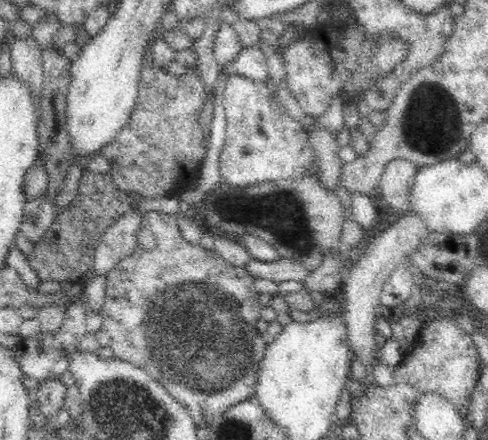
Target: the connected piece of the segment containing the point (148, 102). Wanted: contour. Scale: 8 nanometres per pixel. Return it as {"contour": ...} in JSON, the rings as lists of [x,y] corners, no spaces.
{"contour":[[[151,66],[142,69],[138,97],[134,111],[132,111],[127,125],[100,152],[110,162],[108,173],[116,182],[122,193],[127,191],[138,193],[146,197],[162,197],[170,195],[178,185],[190,185],[196,174],[199,175],[201,163],[204,159],[202,148],[203,133],[200,127],[200,115],[206,99],[202,78],[188,68],[184,77],[171,76],[168,71]]]}

